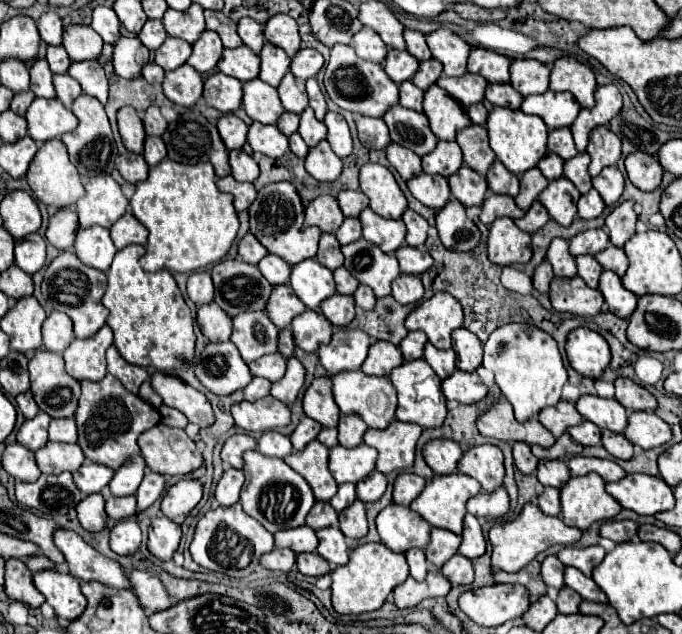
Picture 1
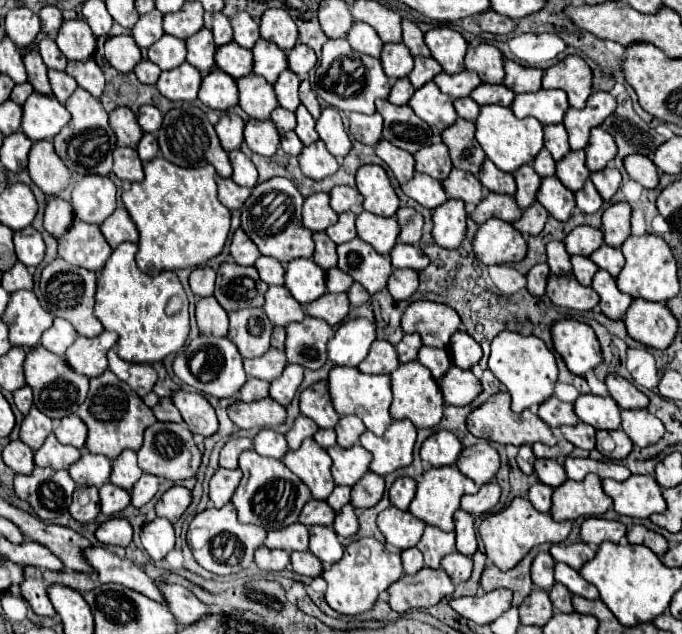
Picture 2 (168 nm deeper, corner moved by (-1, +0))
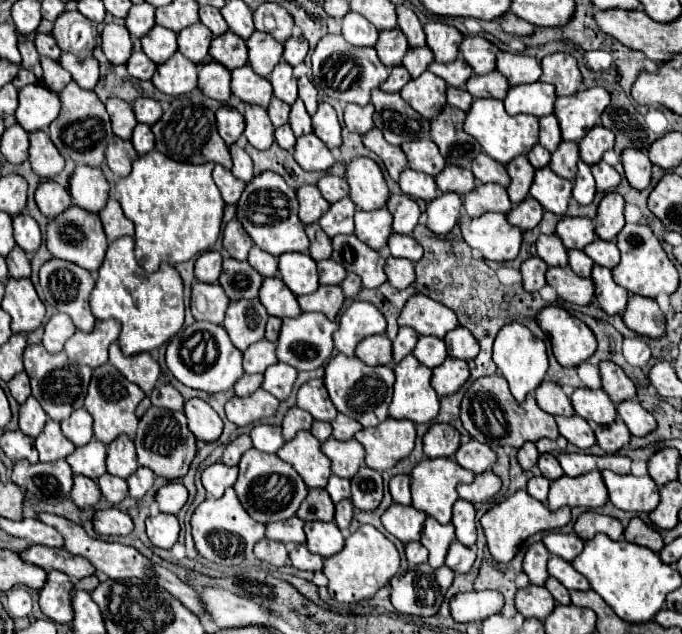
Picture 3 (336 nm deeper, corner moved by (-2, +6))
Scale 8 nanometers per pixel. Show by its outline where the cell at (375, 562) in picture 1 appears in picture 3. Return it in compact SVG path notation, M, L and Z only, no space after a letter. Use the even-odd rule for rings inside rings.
M363 524L345 540L345 548L325 560L323 574L329 578L327 590L331 598L343 604L355 604L373 598L379 588L383 588L399 572L399 552L395 544L385 538L375 526Z

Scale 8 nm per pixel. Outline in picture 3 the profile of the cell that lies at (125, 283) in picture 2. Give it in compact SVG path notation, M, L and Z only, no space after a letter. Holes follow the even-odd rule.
M135 233L133 236L130 236L133 238L129 238L129 236L123 236L123 238L119 238L119 240L115 240L115 242L111 242L109 244L109 250L107 250L107 256L105 256L105 262L103 262L103 266L99 268L99 272L97 272L97 284L95 284L95 288L93 288L93 292L91 292L91 312L93 312L93 316L97 318L97 320L119 320L121 322L121 336L119 336L119 346L121 346L121 352L125 354L125 356L133 356L133 354L139 354L139 352L151 352L151 350L155 350L155 348L159 348L161 344L165 344L165 342L169 342L181 328L183 328L183 280L181 280L181 276L179 276L179 272L171 266L171 264L161 264L161 270L159 272L155 272L155 274L152 274L154 272L145 272L141 266L139 266L139 260L135 260L135 257L137 259L137 254L135 254L135 248L134 248L134 254L133 254L133 246L135 246Z

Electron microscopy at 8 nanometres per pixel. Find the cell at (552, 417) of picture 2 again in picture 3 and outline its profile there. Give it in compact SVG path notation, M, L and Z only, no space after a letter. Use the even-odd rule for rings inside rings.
M545 380L537 390L535 390L535 398L541 410L549 412L549 414L561 414L561 416L573 416L573 406L571 400L565 396L565 392L561 390L559 384Z

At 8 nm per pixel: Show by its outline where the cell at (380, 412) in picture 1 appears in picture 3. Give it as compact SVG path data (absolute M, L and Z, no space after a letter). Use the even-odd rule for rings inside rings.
M341 352L329 360L325 366L325 388L329 392L329 398L333 400L335 408L355 420L363 426L379 426L389 414L387 408L391 404L393 396L393 370L391 366L367 366L359 358L347 358Z

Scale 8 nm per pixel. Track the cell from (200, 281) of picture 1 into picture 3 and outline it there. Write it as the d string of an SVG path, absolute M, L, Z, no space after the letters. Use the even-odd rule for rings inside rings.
M209 250L201 254L195 262L195 278L199 282L217 282L221 276L221 254L215 250Z

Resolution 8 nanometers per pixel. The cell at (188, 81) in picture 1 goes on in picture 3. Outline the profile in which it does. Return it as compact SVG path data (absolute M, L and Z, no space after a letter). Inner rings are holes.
M175 52L171 60L157 66L151 82L163 94L179 96L197 88L197 66L185 58L181 52Z

